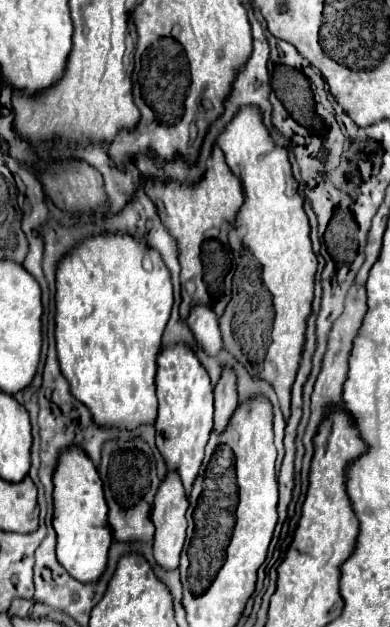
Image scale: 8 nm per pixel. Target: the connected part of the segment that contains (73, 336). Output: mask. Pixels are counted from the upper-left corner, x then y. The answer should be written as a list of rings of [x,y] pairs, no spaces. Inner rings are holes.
[[[128,235],[92,237],[92,239],[84,241],[80,247],[76,247],[74,251],[70,251],[60,261],[58,271],[56,271],[56,349],[58,349],[58,361],[60,361],[60,369],[62,369],[64,377],[70,383],[72,395],[90,409],[92,421],[96,421],[96,425],[100,425],[104,429],[116,427],[116,429],[132,431],[140,425],[152,425],[156,421],[156,409],[158,409],[158,401],[156,401],[156,359],[158,359],[158,353],[160,353],[160,347],[162,347],[162,335],[164,335],[164,327],[166,327],[168,317],[170,317],[172,303],[174,303],[174,297],[172,297],[170,271],[166,269],[160,255],[156,251],[148,249],[148,245],[142,239],[128,237]]]

